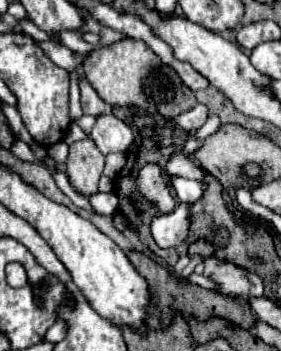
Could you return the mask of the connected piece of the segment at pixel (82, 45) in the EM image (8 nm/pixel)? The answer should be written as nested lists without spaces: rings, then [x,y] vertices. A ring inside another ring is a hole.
[[[63,30],[63,32],[59,32],[59,34],[57,34],[57,40],[59,40],[63,46],[67,46],[69,50],[79,50],[79,52],[83,52],[83,56],[89,54],[89,52],[95,48],[93,44],[83,42],[83,40],[81,40],[81,32],[75,32],[75,30]]]

